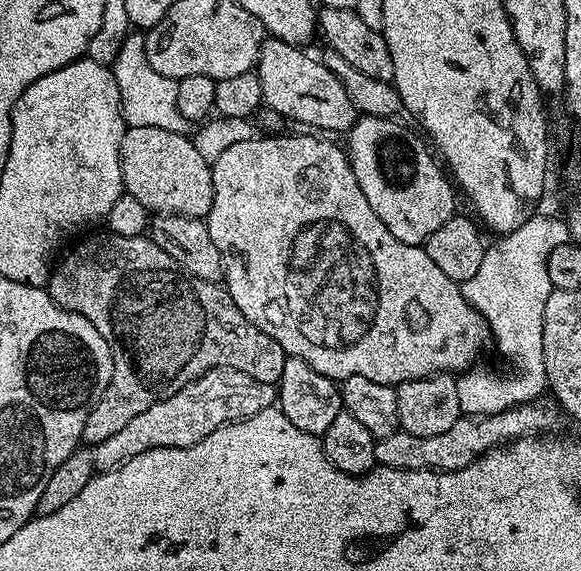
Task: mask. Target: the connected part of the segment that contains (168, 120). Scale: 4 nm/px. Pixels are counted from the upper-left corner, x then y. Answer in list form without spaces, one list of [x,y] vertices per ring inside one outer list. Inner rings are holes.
[[[132,31],[124,39],[120,47],[120,55],[116,55],[113,66],[116,87],[120,87],[120,103],[122,117],[129,127],[160,127],[164,131],[176,131],[189,134],[192,122],[180,115],[180,107],[176,107],[175,78],[160,75],[160,71],[148,63],[146,50],[146,34],[142,31]]]

